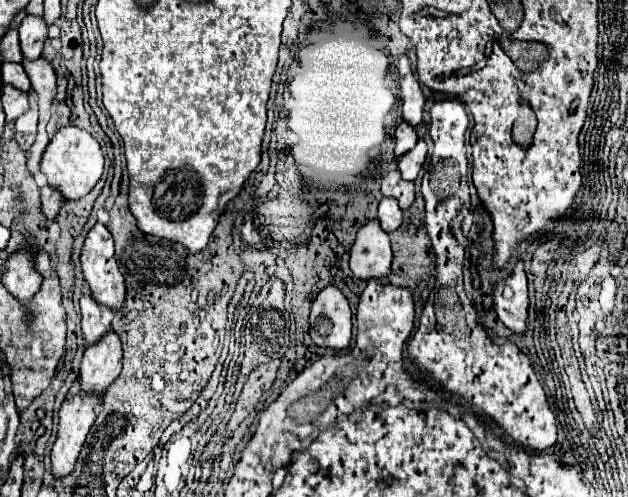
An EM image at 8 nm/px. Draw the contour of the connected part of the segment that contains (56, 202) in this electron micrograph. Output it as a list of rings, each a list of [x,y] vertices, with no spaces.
[[[44,186],[40,190],[40,208],[42,208],[42,214],[44,214],[44,218],[48,222],[50,220],[56,220],[58,210],[60,210],[60,194],[54,188]]]

